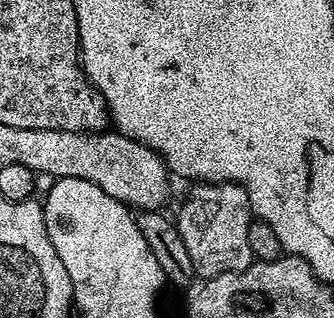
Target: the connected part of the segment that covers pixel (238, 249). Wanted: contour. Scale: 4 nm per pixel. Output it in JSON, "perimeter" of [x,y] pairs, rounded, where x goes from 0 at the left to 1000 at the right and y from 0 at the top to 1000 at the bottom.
{"perimeter":[[[605,572],[572,588],[578,597],[566,604],[563,626],[539,648],[539,676],[524,676],[521,695],[533,730],[545,742],[545,758],[557,764],[557,792],[569,792],[569,830],[581,830],[587,862],[602,877],[620,881],[641,868],[665,868],[668,862],[710,862],[725,855],[737,840],[751,836],[760,814],[749,792],[749,704],[760,692],[754,667],[754,645],[743,626],[743,607],[737,607],[710,572]]]}

